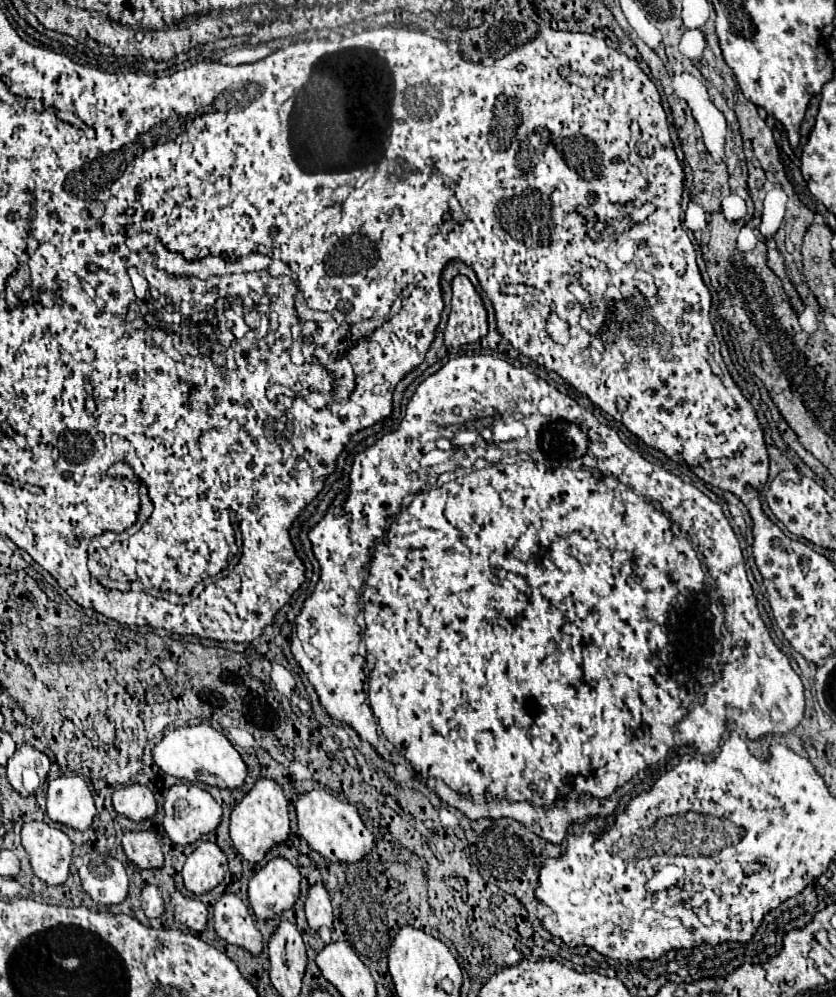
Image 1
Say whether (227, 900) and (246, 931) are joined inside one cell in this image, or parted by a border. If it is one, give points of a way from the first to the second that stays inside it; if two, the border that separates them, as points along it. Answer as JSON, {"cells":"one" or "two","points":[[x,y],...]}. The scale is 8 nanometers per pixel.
{"cells":"one","points":[[235,918]]}

